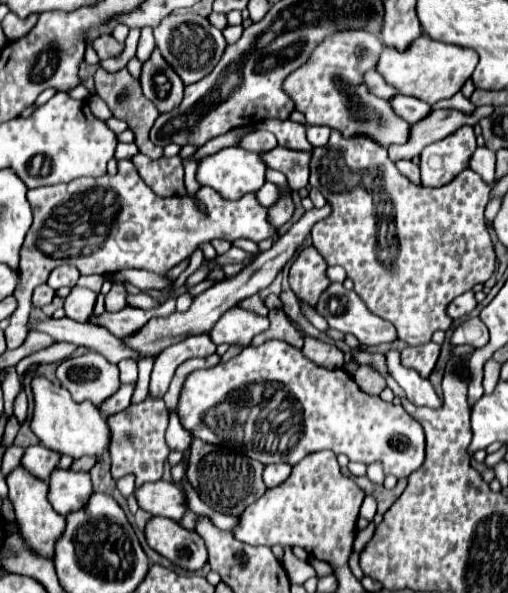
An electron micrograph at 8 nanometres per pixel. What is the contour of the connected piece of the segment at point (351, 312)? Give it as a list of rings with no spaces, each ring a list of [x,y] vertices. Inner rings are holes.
[[[331,282],[329,288],[323,290],[323,294],[319,296],[317,302],[317,312],[327,320],[327,324],[339,332],[351,332],[353,336],[357,336],[357,340],[361,344],[373,346],[373,344],[381,344],[381,342],[393,342],[397,340],[395,328],[391,326],[391,322],[371,314],[365,304],[361,302],[361,298],[353,292],[353,290],[345,290],[341,282]]]

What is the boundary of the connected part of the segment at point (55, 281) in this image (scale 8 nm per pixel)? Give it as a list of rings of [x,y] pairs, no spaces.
[[[63,264],[63,266],[57,266],[57,268],[49,274],[47,284],[49,284],[53,290],[59,290],[59,288],[63,288],[63,286],[73,288],[79,276],[81,276],[81,274],[79,274],[79,270],[77,270],[75,266]]]

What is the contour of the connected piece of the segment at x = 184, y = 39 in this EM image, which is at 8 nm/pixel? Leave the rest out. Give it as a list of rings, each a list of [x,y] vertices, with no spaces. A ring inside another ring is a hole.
[[[169,14],[159,26],[155,26],[153,34],[163,58],[167,58],[167,62],[175,68],[185,84],[193,84],[205,78],[217,66],[227,46],[221,30],[211,26],[207,18],[199,14]]]

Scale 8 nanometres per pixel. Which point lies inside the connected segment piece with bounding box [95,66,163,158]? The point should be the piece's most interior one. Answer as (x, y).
(122, 92)

